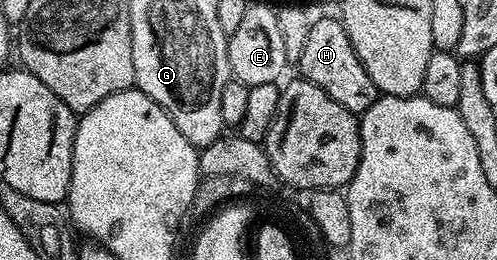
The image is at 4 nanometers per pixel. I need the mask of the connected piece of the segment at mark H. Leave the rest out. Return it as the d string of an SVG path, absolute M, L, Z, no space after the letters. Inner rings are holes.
M318 17L315 25L311 25L311 34L303 45L303 53L295 60L295 63L296 66L301 66L300 78L323 89L323 93L327 93L331 101L339 101L343 109L360 117L364 111L371 109L373 103L377 102L379 92L375 81L371 81L367 69L363 69L363 61L359 61L340 18L329 18Z

